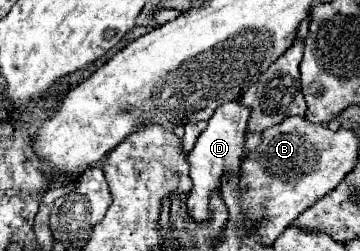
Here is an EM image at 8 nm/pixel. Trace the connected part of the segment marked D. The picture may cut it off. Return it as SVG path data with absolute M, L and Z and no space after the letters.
M238 100L222 104L214 112L214 116L208 120L206 130L200 134L192 152L188 154L190 178L192 178L194 186L188 194L186 206L188 206L188 214L192 220L208 220L210 218L210 208L208 208L210 194L220 190L224 172L236 172L236 168L240 166L240 162L242 162L240 152L244 152L244 132L248 126L248 116L250 116L250 110L246 106L242 106Z

